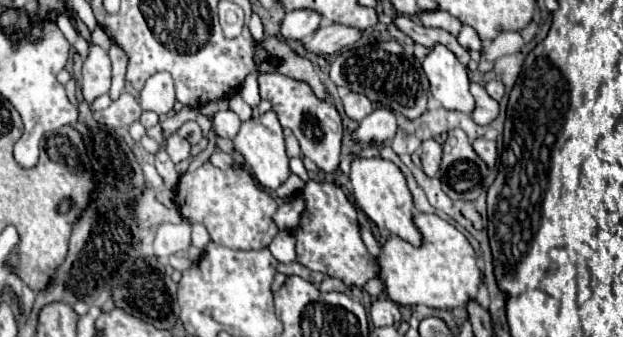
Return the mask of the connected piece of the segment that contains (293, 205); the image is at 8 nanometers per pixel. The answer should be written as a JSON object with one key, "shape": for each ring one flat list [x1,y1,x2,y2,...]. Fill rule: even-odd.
{"shape":[[295,197,295,199,287,199,287,201,281,201,279,203,279,209,275,211,275,225,279,229,289,229,289,231,295,231,295,225,299,225,299,217,305,209,305,203,301,197]]}

